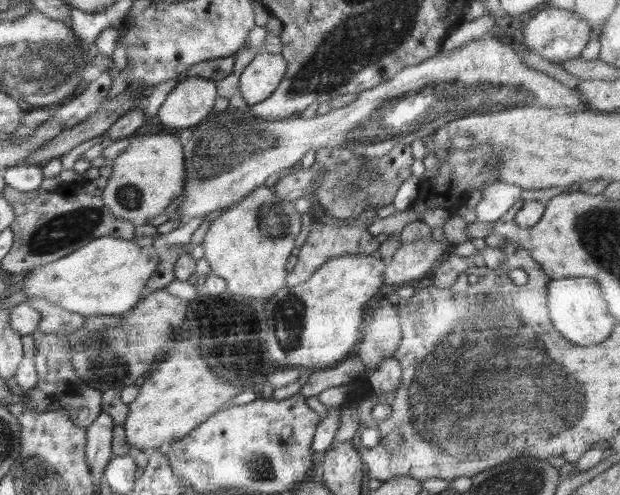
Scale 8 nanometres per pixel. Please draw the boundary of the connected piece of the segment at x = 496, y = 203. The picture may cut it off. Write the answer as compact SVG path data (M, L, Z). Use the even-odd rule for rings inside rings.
M496 181L482 191L482 197L473 209L480 222L493 223L520 199L523 189L521 187Z

